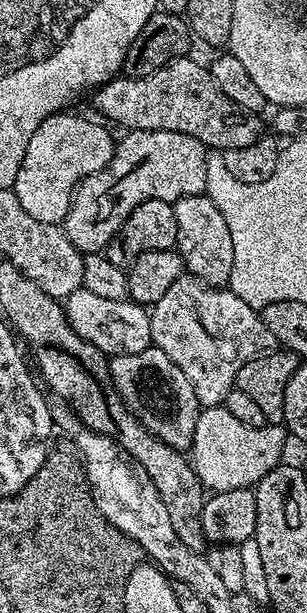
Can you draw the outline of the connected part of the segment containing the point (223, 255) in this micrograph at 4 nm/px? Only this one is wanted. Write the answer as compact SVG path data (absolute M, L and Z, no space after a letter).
M207 193L179 198L174 203L174 217L178 220L178 240L174 248L182 256L185 271L206 286L227 287L234 268L234 240L230 240L226 216L218 212L214 200L210 200Z

